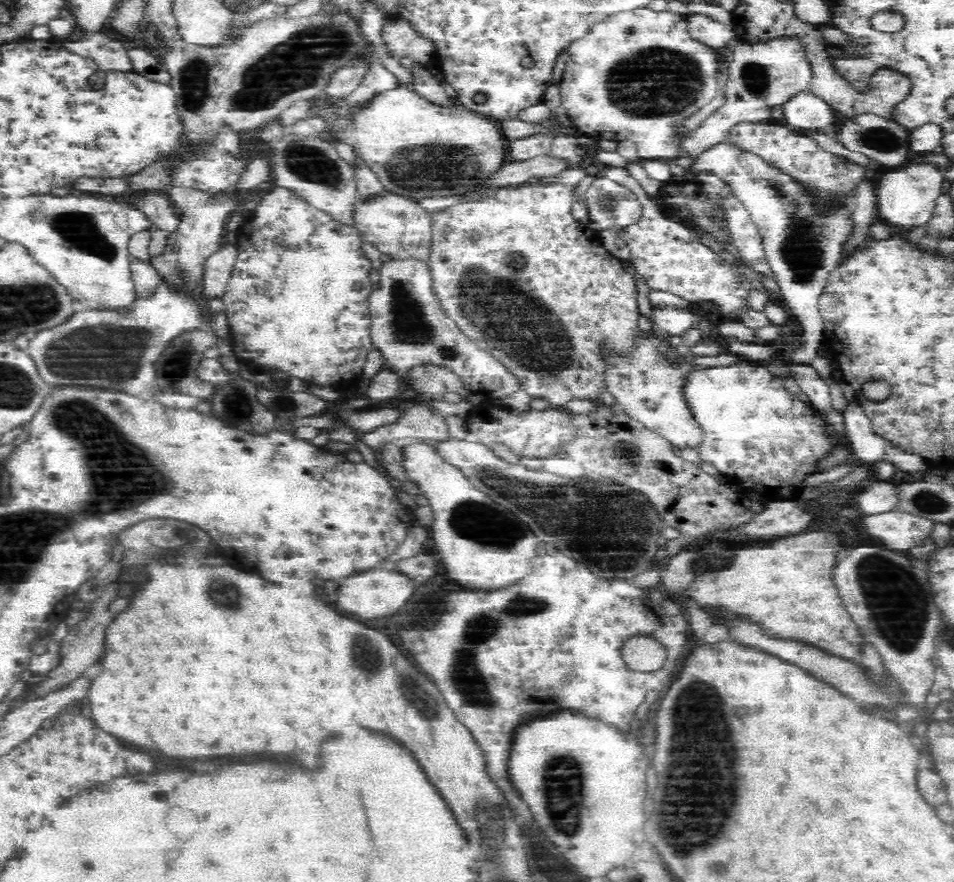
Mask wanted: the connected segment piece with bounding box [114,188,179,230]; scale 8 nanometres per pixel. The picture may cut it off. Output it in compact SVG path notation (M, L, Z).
M167 189L144 192L123 192L114 197L124 206L137 210L148 221L150 229L174 230L179 223L176 203L170 199Z

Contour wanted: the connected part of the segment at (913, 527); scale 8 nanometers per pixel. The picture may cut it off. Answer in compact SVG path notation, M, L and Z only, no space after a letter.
M902 511L862 516L864 532L876 536L890 550L912 550L924 546L924 542L934 534L936 521Z

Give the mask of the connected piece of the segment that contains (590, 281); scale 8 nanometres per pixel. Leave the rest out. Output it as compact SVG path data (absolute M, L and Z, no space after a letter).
M531 182L520 185L506 186L479 201L459 203L432 213L430 250L427 256L431 268L432 290L437 298L439 308L458 330L468 338L475 348L489 352L495 359L502 362L515 376L523 381L524 391L534 398L546 399L551 408L564 409L565 402L572 399L589 399L597 401L606 392L604 384L604 363L599 356L602 343L614 345L612 349L627 349L631 336L640 316L634 276L624 268L622 260L610 254L598 231L591 230L580 224L571 215L572 196L552 196L556 188L552 183L537 185L534 182L534 196L530 196Z

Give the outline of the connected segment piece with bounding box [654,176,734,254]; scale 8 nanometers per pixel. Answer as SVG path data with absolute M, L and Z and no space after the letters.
M671 177L668 181L662 182L662 186L655 196L655 203L664 218L681 224L684 228L692 231L698 240L712 240L716 246L720 246L723 254L730 254L728 250L734 248L734 235L728 227L728 217L724 211L724 200L728 197L726 191L720 191L712 198L706 194L708 190L708 178L698 178L695 182L673 181Z

